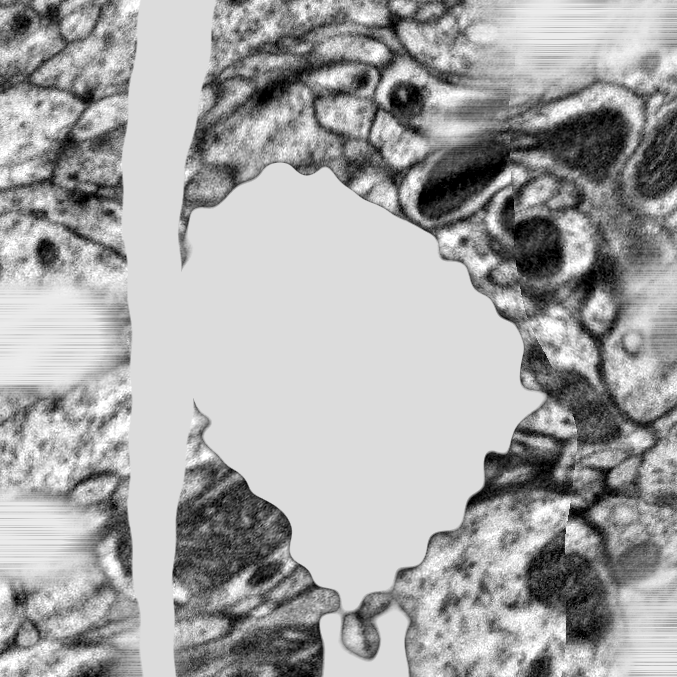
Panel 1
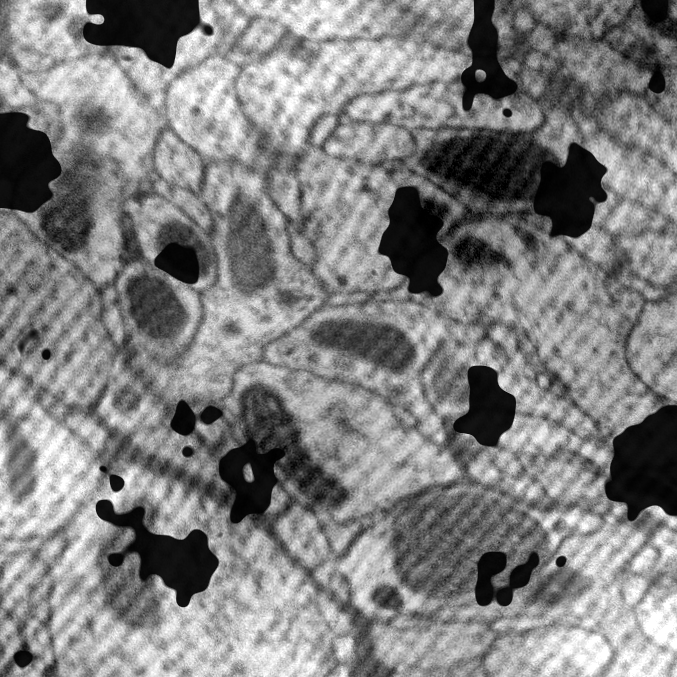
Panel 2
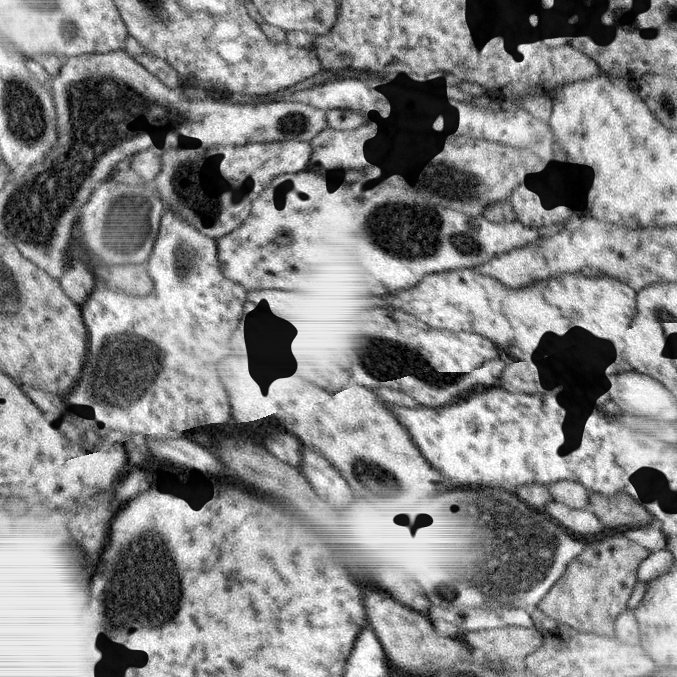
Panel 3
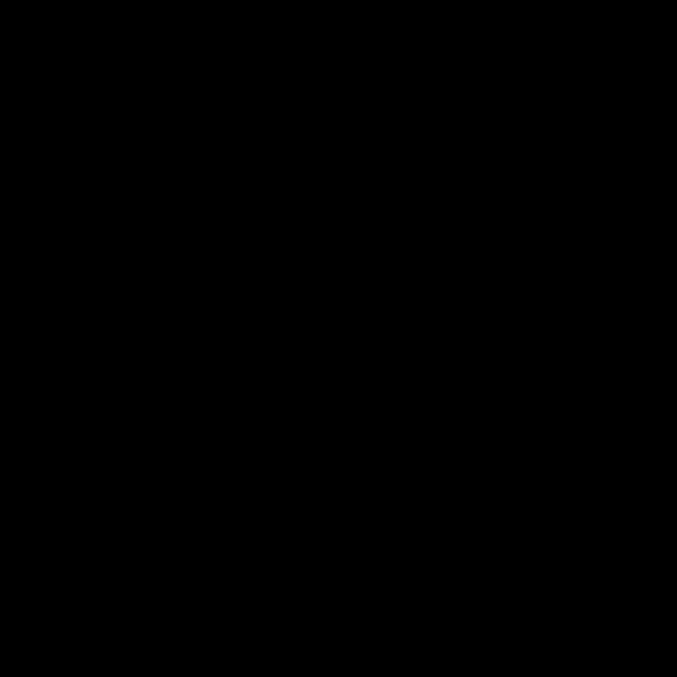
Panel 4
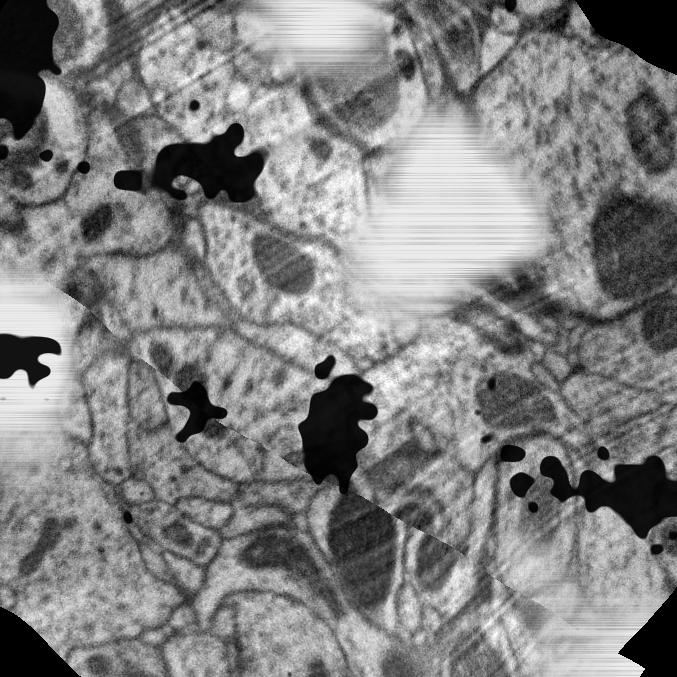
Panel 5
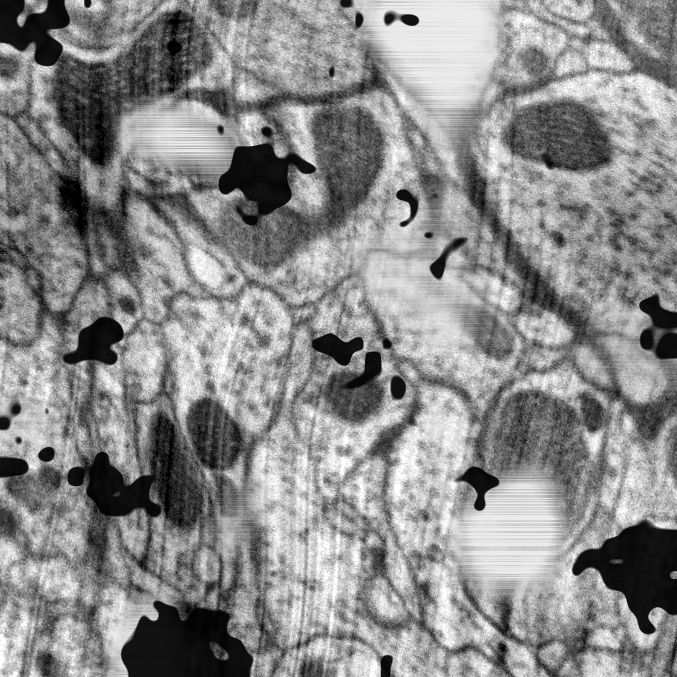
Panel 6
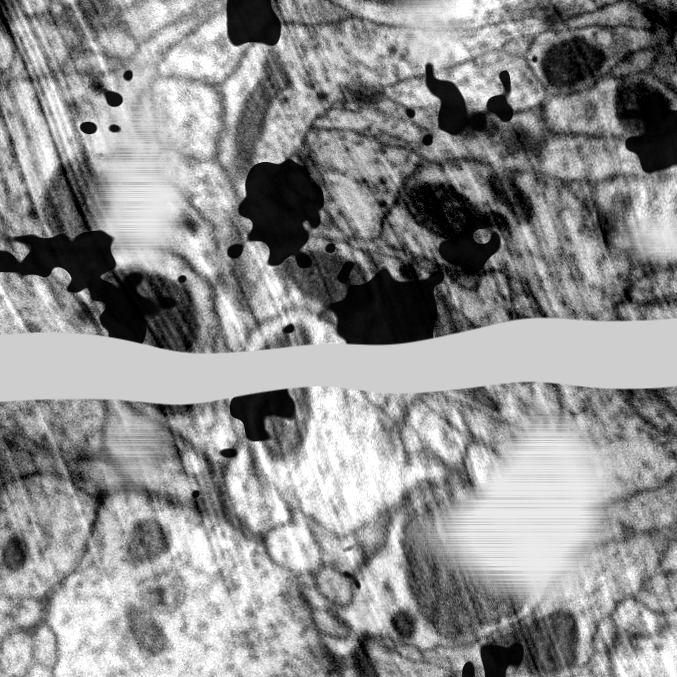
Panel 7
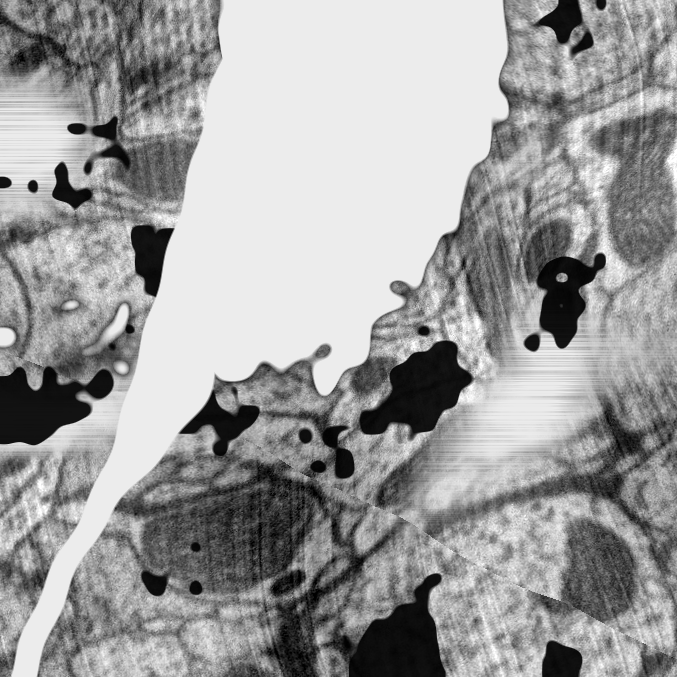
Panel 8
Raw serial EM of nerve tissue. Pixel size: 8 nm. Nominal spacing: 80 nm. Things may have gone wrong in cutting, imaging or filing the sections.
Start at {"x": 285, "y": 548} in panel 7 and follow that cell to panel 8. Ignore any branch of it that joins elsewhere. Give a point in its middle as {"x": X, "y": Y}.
{"x": 253, "y": 545}

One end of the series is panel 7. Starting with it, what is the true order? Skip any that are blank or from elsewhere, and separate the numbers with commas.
7, 2, 8, 6, 3, 1, 5

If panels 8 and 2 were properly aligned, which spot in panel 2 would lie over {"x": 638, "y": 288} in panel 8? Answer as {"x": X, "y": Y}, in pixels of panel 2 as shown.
{"x": 68, "y": 268}

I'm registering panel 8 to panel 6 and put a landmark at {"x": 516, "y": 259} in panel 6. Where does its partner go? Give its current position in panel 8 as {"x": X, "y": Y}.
{"x": 466, "y": 518}

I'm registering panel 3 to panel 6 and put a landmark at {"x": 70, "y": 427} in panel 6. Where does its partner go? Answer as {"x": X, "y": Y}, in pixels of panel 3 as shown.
{"x": 439, "y": 62}

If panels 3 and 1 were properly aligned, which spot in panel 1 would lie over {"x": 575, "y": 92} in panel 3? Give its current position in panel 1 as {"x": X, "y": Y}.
{"x": 61, "y": 90}

